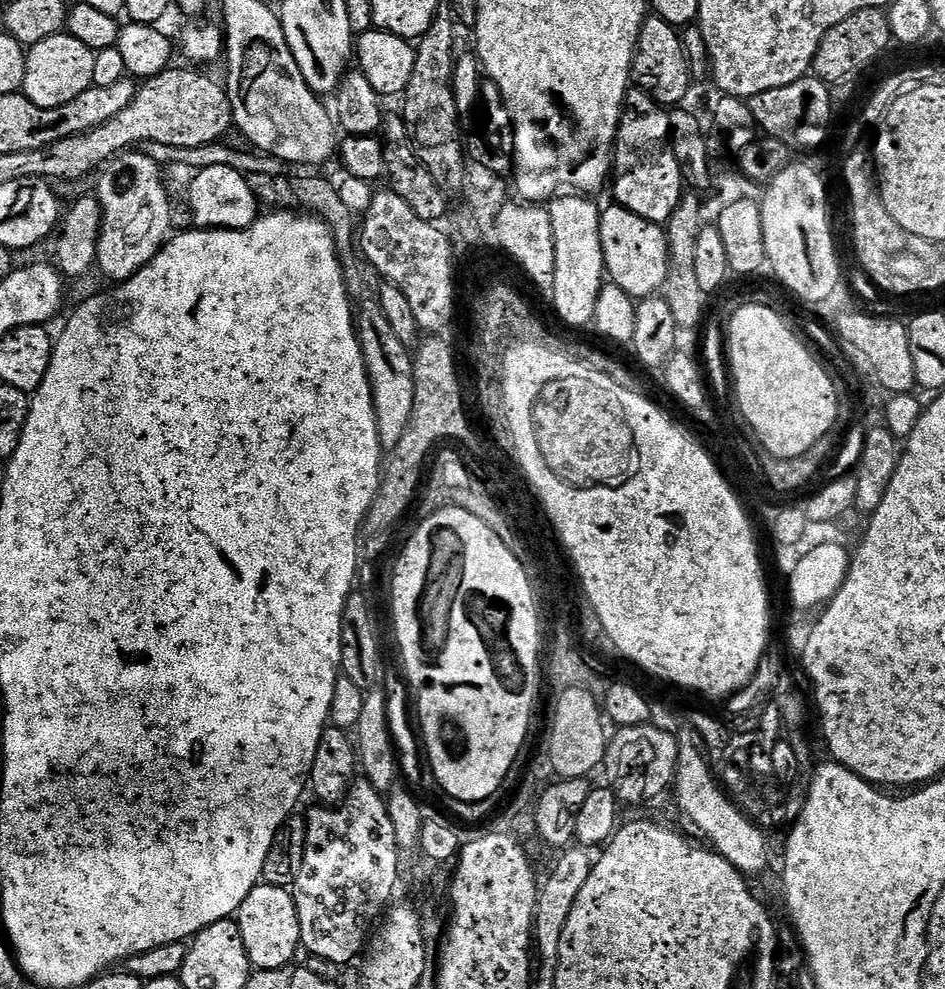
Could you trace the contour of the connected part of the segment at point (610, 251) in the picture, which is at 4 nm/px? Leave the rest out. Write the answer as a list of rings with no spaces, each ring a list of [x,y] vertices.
[[[619,206],[605,207],[600,214],[600,237],[607,279],[639,302],[655,297],[668,273],[668,233],[661,225]]]

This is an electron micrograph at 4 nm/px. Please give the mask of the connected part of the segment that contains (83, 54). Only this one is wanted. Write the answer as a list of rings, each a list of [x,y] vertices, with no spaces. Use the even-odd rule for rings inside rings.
[[[67,34],[51,36],[31,45],[27,49],[27,53],[26,78],[22,95],[30,102],[34,102],[34,106],[43,108],[66,106],[66,102],[71,102],[74,98],[78,98],[78,94],[93,87],[96,53],[90,51],[86,46],[82,46],[82,42],[78,42],[78,38]]]

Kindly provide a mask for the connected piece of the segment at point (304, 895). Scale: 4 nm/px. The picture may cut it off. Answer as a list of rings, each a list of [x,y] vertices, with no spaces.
[[[357,779],[335,806],[315,807],[306,812],[306,854],[302,858],[302,870],[298,870],[298,878],[290,889],[298,910],[300,942],[308,956],[347,966],[363,953],[370,929],[389,907],[388,899],[400,876],[402,853],[394,838],[394,822],[390,822],[387,799],[370,781]]]

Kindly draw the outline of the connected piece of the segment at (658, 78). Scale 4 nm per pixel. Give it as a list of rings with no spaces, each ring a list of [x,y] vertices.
[[[655,14],[649,15],[638,34],[636,53],[632,59],[631,83],[661,106],[683,105],[688,96],[688,87],[694,84],[692,73],[688,71],[681,33]]]

